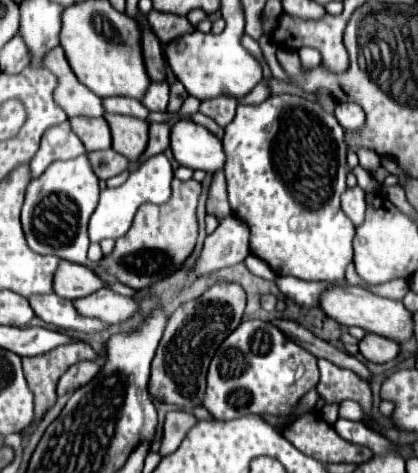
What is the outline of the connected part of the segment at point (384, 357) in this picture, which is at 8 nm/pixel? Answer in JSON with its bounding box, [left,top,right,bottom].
[360,333,400,363]

